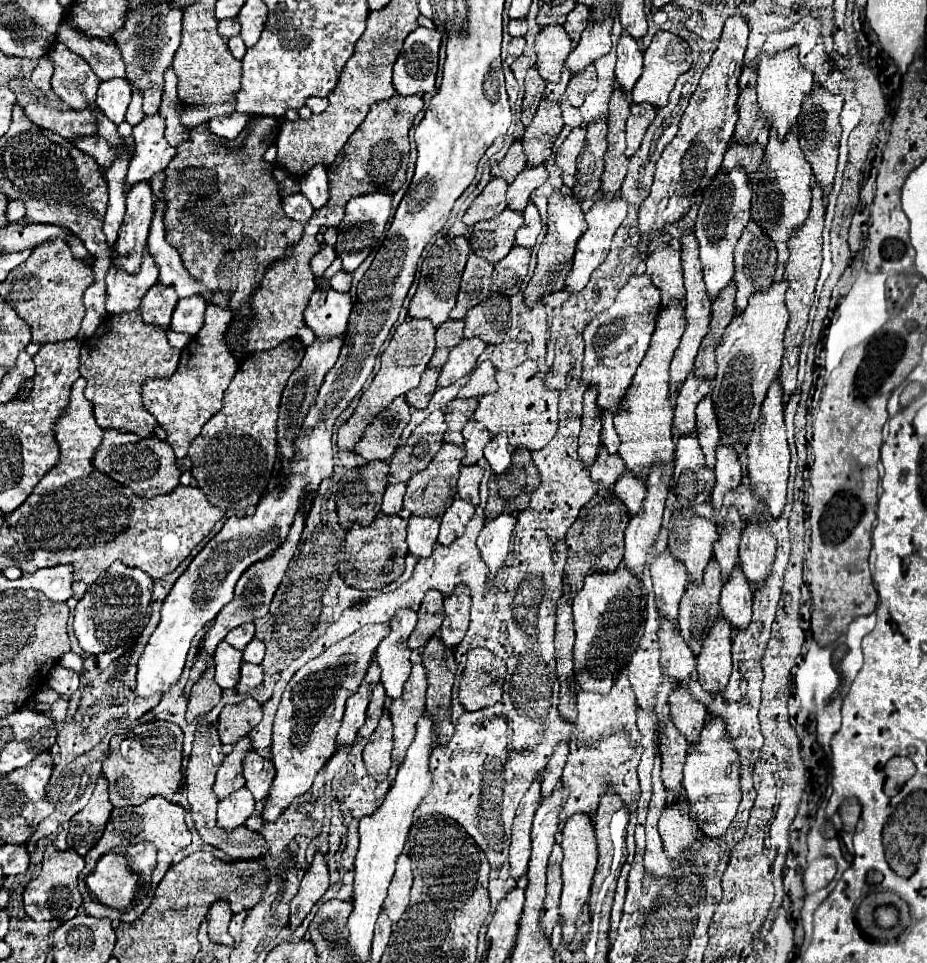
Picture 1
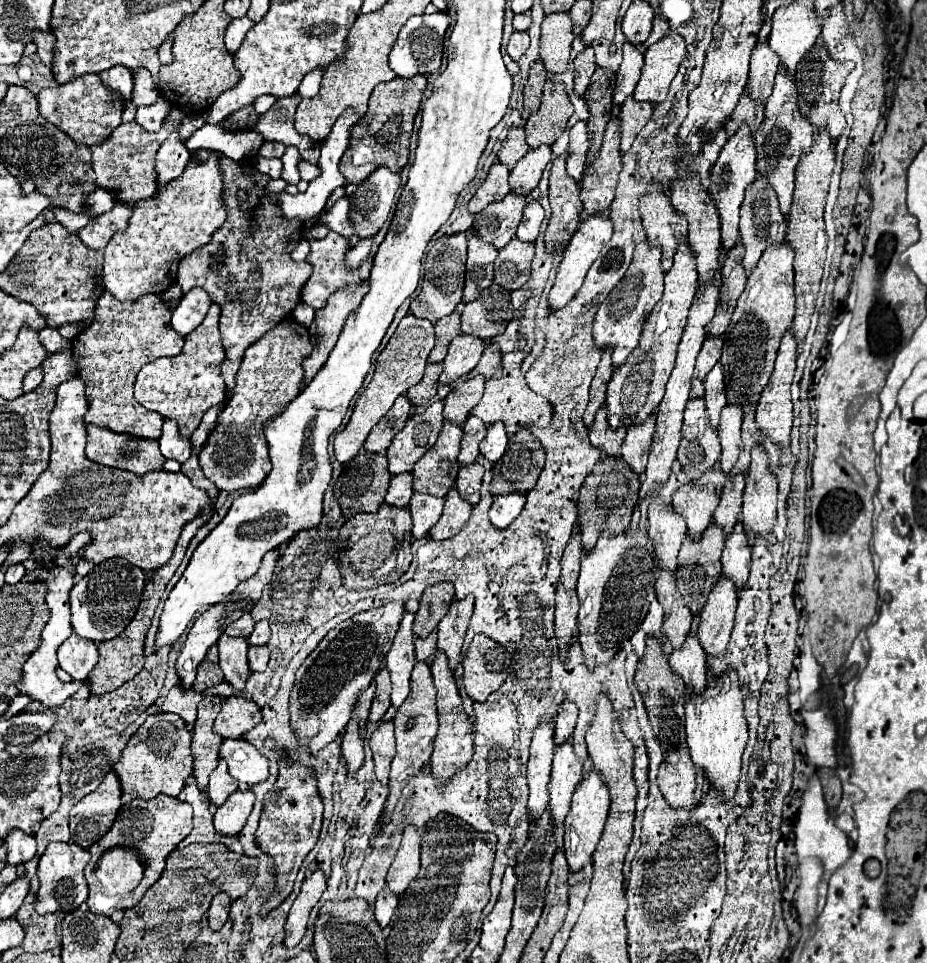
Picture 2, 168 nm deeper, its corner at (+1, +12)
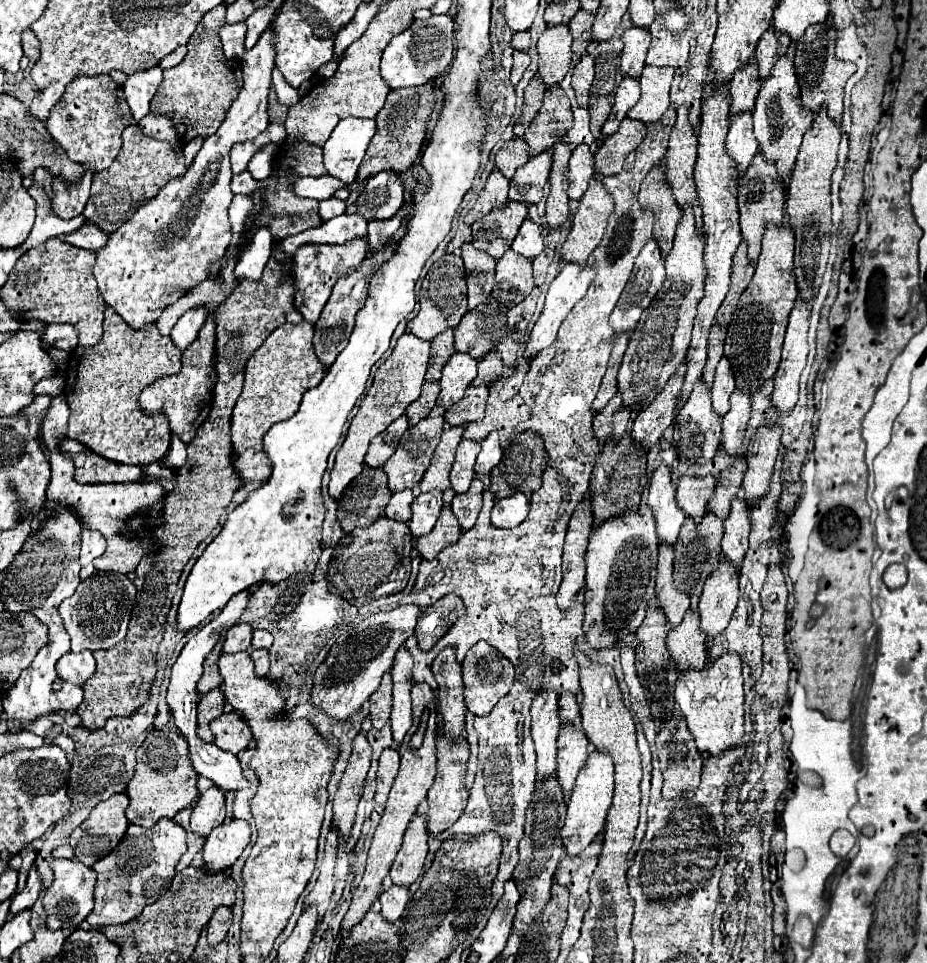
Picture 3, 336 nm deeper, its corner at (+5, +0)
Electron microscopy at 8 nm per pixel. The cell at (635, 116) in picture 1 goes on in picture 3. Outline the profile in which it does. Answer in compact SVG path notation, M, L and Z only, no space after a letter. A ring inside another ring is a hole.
M625 117L617 129L615 135L605 137L601 147L595 153L595 173L599 177L615 175L623 169L625 157L637 149L637 145L643 141L647 133L647 127L643 121Z

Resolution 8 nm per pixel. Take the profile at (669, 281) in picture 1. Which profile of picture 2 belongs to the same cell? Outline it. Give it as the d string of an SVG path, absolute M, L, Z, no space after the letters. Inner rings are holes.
M661 185L647 189L647 195L639 205L643 227L647 231L647 241L663 249L661 267L667 273L673 265L673 255L679 241L687 235L687 219L681 213L675 213L675 207L669 201L669 193Z

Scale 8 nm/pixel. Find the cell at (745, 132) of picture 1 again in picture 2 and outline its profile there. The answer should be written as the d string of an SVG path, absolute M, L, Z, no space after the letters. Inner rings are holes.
M767 41L759 43L751 55L749 85L747 85L747 91L755 101L769 99L777 71L779 71L779 57L771 53L771 47L767 45Z

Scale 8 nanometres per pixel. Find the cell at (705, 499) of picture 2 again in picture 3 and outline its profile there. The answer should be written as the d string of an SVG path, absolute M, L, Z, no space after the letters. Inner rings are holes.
M683 475L677 487L677 505L683 509L687 517L691 517L699 525L707 513L707 503L713 497L713 491L715 491L715 477L709 475L697 479Z

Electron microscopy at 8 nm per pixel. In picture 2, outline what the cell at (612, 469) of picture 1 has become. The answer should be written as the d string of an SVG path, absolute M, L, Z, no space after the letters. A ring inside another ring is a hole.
M603 405L597 415L595 415L595 421L589 429L589 439L591 443L609 453L611 457L615 457L619 453L619 447L623 443L623 437L625 437L625 429L611 429L609 423L607 423L607 407Z

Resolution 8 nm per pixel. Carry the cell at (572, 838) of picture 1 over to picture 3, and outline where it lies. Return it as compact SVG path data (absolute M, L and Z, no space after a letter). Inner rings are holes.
M591 751L587 757L587 765L579 771L573 795L567 803L565 825L561 829L563 847L565 847L569 857L579 855L599 835L599 831L605 825L605 817L609 813L611 799L613 799L613 761L605 753Z

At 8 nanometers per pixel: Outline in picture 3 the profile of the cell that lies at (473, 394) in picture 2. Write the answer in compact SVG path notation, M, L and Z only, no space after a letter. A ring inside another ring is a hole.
M479 385L479 387L467 387L465 395L461 401L457 401L455 405L451 405L445 411L445 423L449 427L457 427L457 425L467 425L471 421L479 421L483 419L483 409L485 409L485 401L487 401L487 387Z

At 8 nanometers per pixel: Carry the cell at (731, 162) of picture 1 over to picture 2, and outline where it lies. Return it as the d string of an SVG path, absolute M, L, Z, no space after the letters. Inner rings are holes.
M743 93L743 97L739 99L739 105L733 109L731 117L727 119L725 131L727 137L731 137L735 133L735 129L739 129L741 125L749 125L751 133L755 133L755 129L761 125L763 121L763 105L755 105L751 101L751 97L747 97L747 93Z

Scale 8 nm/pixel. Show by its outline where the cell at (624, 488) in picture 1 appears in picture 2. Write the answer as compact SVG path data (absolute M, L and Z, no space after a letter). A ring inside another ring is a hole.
M651 413L647 421L641 421L639 425L631 425L627 429L627 437L621 445L621 457L625 459L627 465L631 465L635 473L645 471L653 433L655 433L655 413Z

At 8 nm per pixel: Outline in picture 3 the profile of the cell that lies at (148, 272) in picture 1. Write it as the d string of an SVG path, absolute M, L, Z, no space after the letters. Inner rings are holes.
M267 29L253 49L249 49L241 63L243 63L243 89L237 97L237 101L227 111L225 121L217 129L217 133L209 135L203 141L201 151L193 159L191 167L187 167L185 175L171 179L157 197L143 203L137 213L123 223L115 233L109 235L109 241L103 249L97 251L97 263L93 267L93 275L99 283L99 293L103 295L105 303L111 305L133 329L141 329L143 325L155 323L161 315L161 311L175 303L179 297L183 297L187 291L191 291L195 285L199 285L203 279L207 279L209 265L223 257L229 241L231 241L231 225L227 219L227 209L233 199L233 191L229 187L231 183L231 167L229 167L229 149L235 143L243 143L249 139L255 139L259 133L263 133L269 125L267 119L267 107L269 107L269 93L271 93L271 71L273 71L273 57L275 49L271 49L271 29Z

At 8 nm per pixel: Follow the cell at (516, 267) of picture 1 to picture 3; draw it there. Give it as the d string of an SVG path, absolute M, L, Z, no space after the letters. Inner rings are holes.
M509 249L497 261L495 287L491 295L505 307L515 307L531 293L531 289L533 289L531 261Z

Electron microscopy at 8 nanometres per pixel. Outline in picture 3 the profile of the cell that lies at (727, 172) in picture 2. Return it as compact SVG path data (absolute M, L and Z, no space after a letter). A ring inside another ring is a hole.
M743 113L743 117L735 117L731 123L729 135L725 139L727 155L733 159L733 171L737 173L737 179L743 177L747 171L747 165L757 155L759 145L753 137L753 125L751 125L751 113Z

